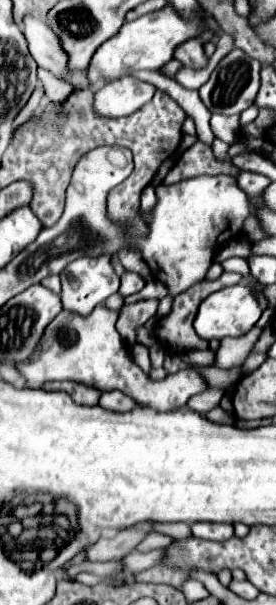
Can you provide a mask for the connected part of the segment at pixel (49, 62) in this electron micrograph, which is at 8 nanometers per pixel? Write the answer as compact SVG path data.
M27 17L23 23L23 35L25 35L25 39L29 43L29 51L39 67L47 69L57 79L69 81L71 87L89 85L87 69L79 69L79 71L69 69L69 57L67 57L65 49L61 47L59 37L53 33L53 29L47 23Z

